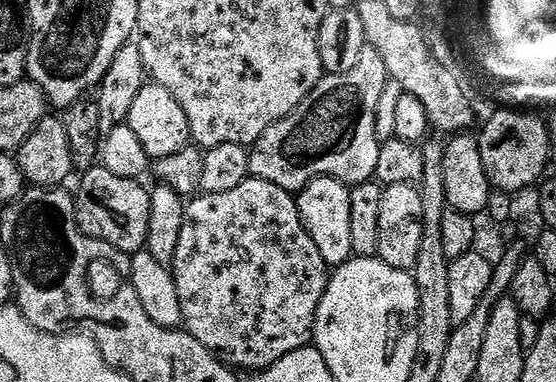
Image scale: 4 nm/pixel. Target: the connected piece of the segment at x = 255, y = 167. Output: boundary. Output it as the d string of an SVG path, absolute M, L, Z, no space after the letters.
M366 47L361 52L357 65L350 73L352 81L341 80L344 81L341 85L336 85L325 93L317 92L305 99L293 113L286 115L281 121L275 121L260 136L259 141L250 149L248 167L251 176L289 191L301 191L319 177L332 177L349 187L360 185L363 181L371 182L375 178L382 144L376 138L376 112L378 103L385 96L384 88L390 85L390 78L386 71L386 63L382 63L382 55L378 55L378 51L371 47Z

